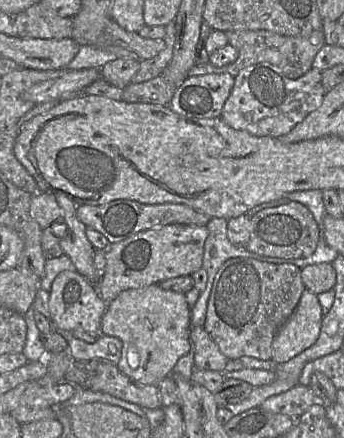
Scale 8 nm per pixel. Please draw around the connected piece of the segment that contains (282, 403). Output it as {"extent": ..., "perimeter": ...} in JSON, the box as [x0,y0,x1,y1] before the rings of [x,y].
{"extent":[260,384,316,418],"perimeter":[[[298,384],[285,392],[267,398],[260,407],[269,412],[299,418],[316,402],[313,389]]]}

